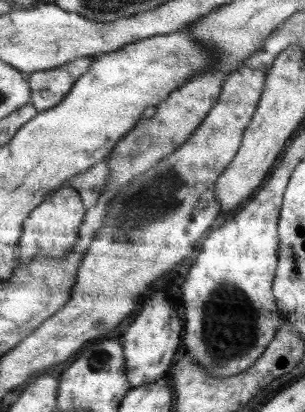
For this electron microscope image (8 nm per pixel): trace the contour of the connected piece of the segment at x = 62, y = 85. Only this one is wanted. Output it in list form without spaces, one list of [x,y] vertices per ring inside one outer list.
[[[98,55],[73,59],[65,65],[29,74],[28,82],[29,88],[31,88],[29,103],[38,112],[47,111],[48,108],[61,103],[71,86],[89,70],[91,62],[97,57]]]

